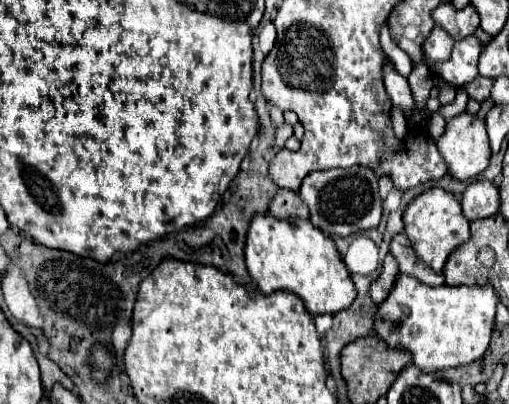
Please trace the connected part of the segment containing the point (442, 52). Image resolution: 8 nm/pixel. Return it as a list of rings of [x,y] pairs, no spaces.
[[[435,26],[435,28],[429,32],[427,40],[423,42],[423,54],[425,54],[431,62],[449,60],[451,48],[453,48],[451,36],[449,36],[443,28],[439,28],[439,26]]]

